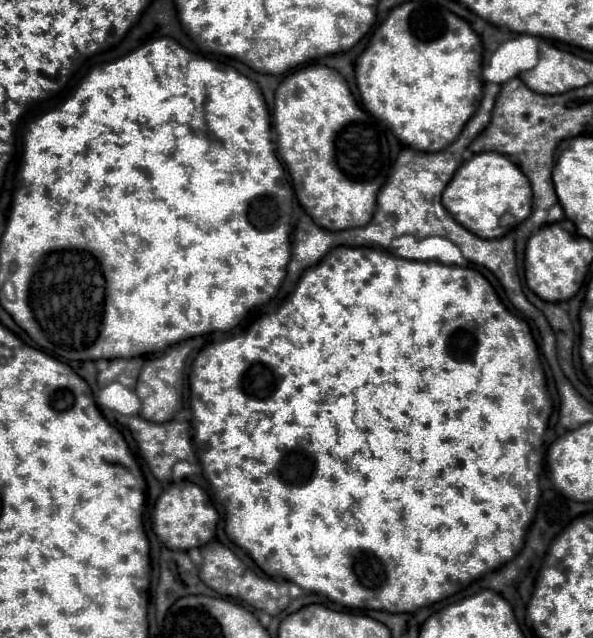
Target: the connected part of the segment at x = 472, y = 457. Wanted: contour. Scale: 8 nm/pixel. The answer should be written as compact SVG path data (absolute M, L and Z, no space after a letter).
M339 246L333 248L317 266L309 268L303 272L301 282L296 287L279 312L263 315L251 323L241 333L231 336L223 342L211 344L203 348L197 358L193 360L191 375L189 376L191 395L189 398L191 414L191 428L193 428L193 444L199 454L199 462L203 466L203 472L211 484L211 499L214 507L219 513L225 513L226 534L241 548L245 548L255 564L271 578L281 578L295 582L297 586L309 590L309 592L319 592L325 594L329 600L345 606L345 608L359 608L359 610L385 610L385 612L415 612L419 608L431 606L457 590L465 588L469 582L477 580L479 576L499 568L501 564L509 562L523 546L525 532L533 522L535 510L540 499L540 487L537 482L537 474L543 462L543 434L549 417L553 412L553 404L547 392L545 374L539 364L539 354L537 354L537 344L531 336L531 330L525 320L513 316L497 298L493 286L473 268L463 268L463 266L449 266L441 262L417 262L417 260L405 260L389 254L387 250L381 248L371 248L371 246L347 247Z

